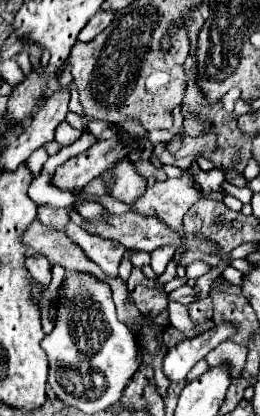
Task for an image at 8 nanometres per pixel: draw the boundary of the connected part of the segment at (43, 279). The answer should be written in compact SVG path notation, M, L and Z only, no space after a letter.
M42 254L30 256L30 258L26 260L26 268L30 270L34 284L38 284L38 286L42 286L42 288L46 288L46 286L50 284L50 278L52 278L52 276L50 276L50 262L46 260L46 256L42 256Z

